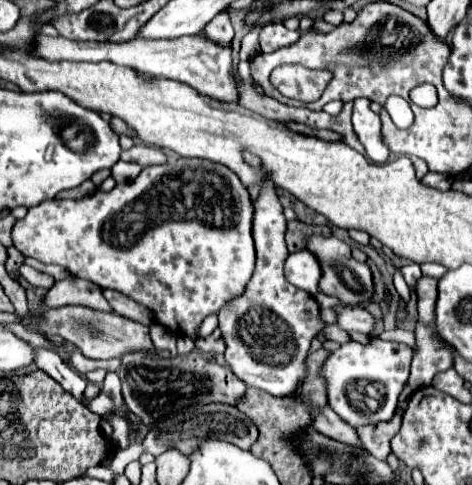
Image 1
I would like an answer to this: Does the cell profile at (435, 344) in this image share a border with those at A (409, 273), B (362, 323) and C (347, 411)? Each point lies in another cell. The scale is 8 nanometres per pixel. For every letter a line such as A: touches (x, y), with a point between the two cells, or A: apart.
A: touches (416, 283)
B: apart
C: touches (409, 367)

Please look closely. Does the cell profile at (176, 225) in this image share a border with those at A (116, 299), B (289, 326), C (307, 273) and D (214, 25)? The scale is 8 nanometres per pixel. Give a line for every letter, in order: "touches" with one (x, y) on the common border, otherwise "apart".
A: touches (134, 300)
B: touches (255, 261)
C: apart
D: apart

